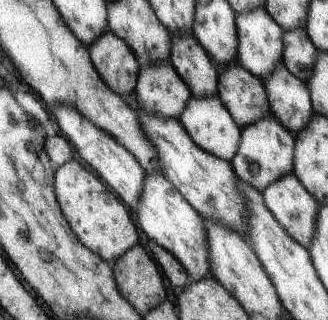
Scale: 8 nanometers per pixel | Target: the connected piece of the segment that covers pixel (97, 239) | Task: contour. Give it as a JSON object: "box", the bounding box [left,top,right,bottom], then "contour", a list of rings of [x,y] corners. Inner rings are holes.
{"box":[55,159,138,263],"contour":[[[72,159],[58,167],[55,173],[55,192],[71,229],[79,241],[106,262],[113,263],[138,243],[138,229],[118,197],[80,160]]]}

